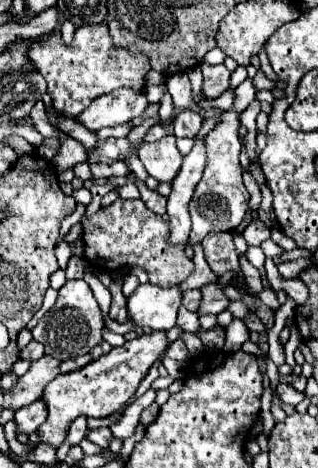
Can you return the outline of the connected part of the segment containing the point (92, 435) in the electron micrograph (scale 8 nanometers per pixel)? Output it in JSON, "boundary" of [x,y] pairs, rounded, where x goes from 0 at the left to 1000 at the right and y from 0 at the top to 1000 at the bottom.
{"boundary":[[[311,912],[311,917],[299,917],[299,921],[280,921],[274,934],[280,934],[292,947],[305,947],[318,959],[336,959],[336,955],[343,955],[343,942],[349,942],[349,921],[343,921],[343,912]]]}

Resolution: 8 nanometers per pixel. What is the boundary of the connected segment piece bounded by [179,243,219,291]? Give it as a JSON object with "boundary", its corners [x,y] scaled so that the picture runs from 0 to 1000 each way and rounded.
{"boundary":[[[619,519],[619,524],[607,528],[607,536],[613,536],[613,549],[607,549],[613,575],[607,575],[607,583],[601,583],[575,605],[563,605],[569,622],[632,618],[645,605],[682,605],[682,600],[689,600],[689,592],[657,575],[657,566],[651,566],[651,558],[645,558],[645,549],[638,549],[638,528]]]}

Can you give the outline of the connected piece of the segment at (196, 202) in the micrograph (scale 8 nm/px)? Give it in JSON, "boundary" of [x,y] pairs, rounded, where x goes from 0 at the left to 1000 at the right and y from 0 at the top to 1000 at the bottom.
{"boundary":[[[777,165],[745,190],[739,190],[739,224],[733,233],[708,237],[695,263],[657,280],[645,288],[645,314],[651,314],[651,357],[645,370],[613,404],[613,421],[594,434],[594,451],[601,451],[601,472],[607,472],[607,489],[601,489],[601,519],[632,515],[651,498],[670,494],[733,494],[752,485],[752,476],[764,472],[777,447],[783,447],[783,412],[764,395],[764,378],[758,378],[758,353],[752,353],[752,327],[758,327],[758,297],[745,284],[752,259],[745,246],[758,237],[777,233],[777,224],[802,212],[802,182],[796,169]]]}

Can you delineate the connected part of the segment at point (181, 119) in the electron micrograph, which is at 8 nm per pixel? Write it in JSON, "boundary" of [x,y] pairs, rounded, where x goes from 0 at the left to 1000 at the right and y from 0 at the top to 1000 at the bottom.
{"boundary":[[[569,237],[544,254],[544,284],[557,293],[601,293],[607,297],[619,288],[619,280],[632,276],[632,263],[638,263],[638,254],[632,254],[626,241]]]}

